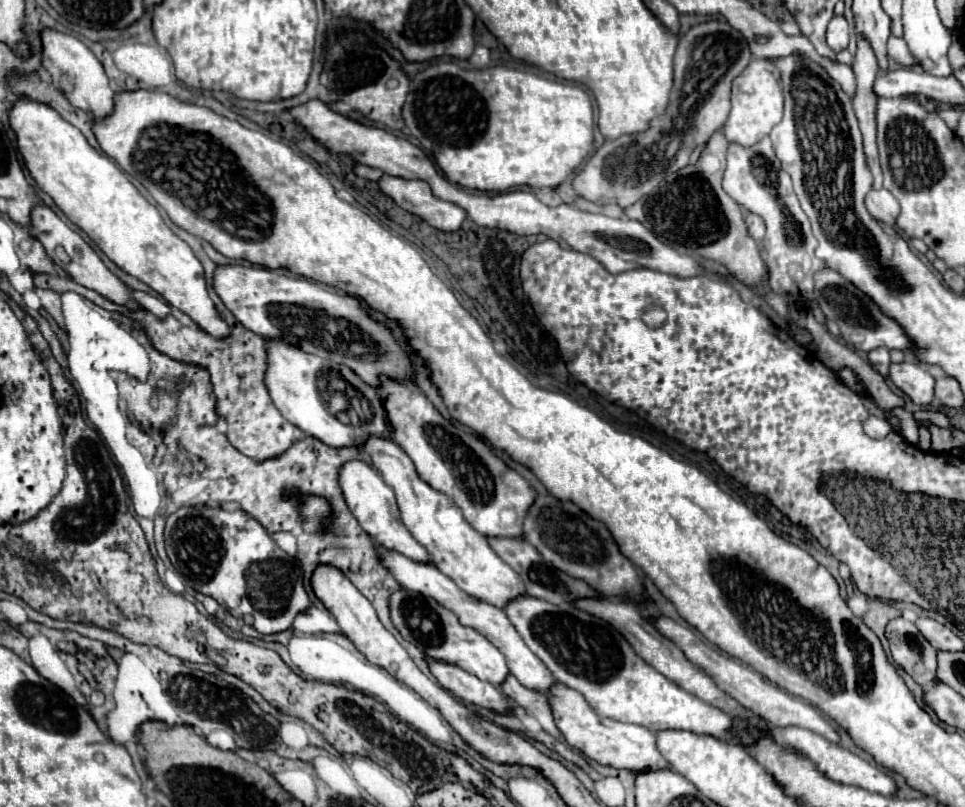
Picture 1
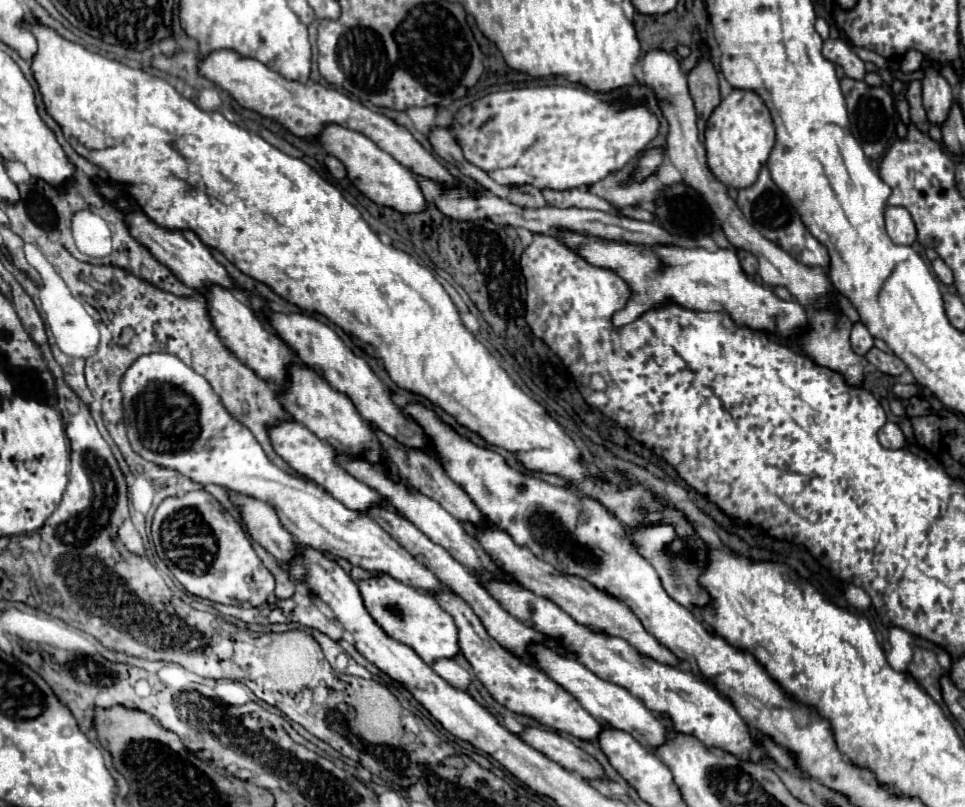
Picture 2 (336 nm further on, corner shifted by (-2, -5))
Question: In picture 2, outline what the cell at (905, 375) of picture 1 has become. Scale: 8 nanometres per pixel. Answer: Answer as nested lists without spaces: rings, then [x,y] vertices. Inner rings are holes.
[[[876,346],[870,348],[870,350],[868,350],[868,356],[864,356],[864,358],[868,358],[868,362],[874,364],[874,366],[876,366],[880,372],[884,372],[884,374],[898,376],[898,374],[902,374],[902,372],[906,370],[906,366],[904,366],[904,362],[902,362],[900,358],[896,358],[894,354],[886,354],[886,352],[878,350]]]

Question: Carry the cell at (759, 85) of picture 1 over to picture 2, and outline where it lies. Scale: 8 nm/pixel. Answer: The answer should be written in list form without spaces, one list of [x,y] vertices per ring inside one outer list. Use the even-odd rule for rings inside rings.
[[[732,90],[712,112],[706,124],[704,148],[708,156],[708,170],[724,186],[740,190],[756,182],[760,168],[766,164],[774,146],[774,122],[762,98],[750,90]]]

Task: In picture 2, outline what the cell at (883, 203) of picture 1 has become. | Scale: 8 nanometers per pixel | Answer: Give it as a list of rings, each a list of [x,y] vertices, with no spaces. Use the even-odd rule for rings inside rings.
[[[896,206],[886,208],[886,230],[896,244],[916,242],[916,226],[906,208],[896,208]]]

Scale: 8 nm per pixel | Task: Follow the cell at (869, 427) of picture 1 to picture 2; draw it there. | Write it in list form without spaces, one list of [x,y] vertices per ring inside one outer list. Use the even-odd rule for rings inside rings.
[[[888,422],[888,424],[878,432],[878,438],[880,438],[880,444],[882,444],[884,448],[896,450],[896,448],[906,448],[906,446],[908,446],[906,436],[902,434],[900,426],[894,424],[894,422]]]

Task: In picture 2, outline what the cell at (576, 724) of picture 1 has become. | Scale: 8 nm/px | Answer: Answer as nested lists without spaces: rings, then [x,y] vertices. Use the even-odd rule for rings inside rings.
[[[436,592],[436,600],[440,600],[440,606],[456,620],[458,626],[458,644],[464,658],[472,664],[474,674],[484,684],[484,688],[492,694],[492,698],[502,704],[504,708],[534,718],[546,728],[568,732],[572,736],[578,736],[582,740],[596,740],[600,732],[600,724],[596,718],[592,718],[578,700],[568,694],[564,688],[560,688],[552,678],[548,678],[540,668],[528,668],[528,664],[520,664],[516,656],[508,656],[492,636],[488,636],[486,628],[478,620],[478,616],[472,612],[472,608],[454,592]]]

